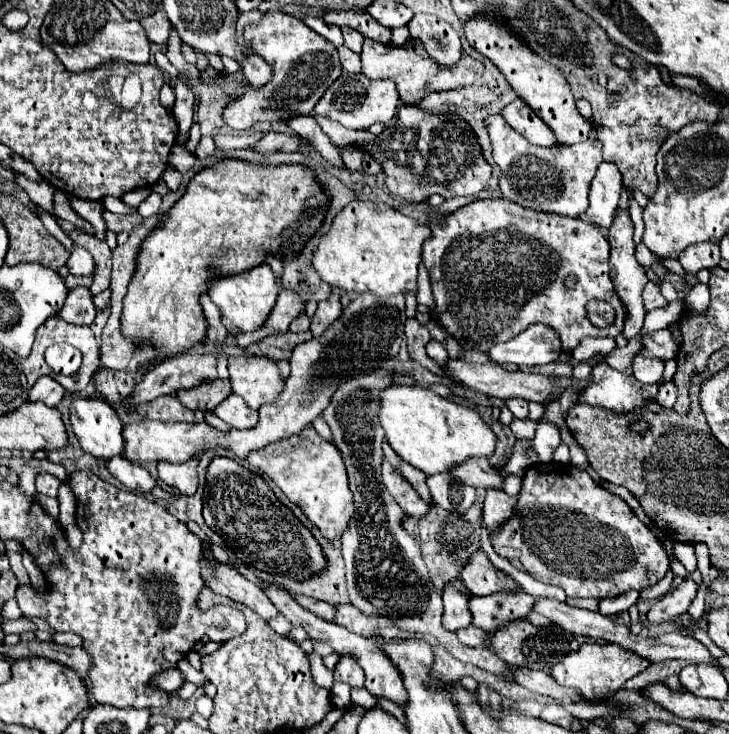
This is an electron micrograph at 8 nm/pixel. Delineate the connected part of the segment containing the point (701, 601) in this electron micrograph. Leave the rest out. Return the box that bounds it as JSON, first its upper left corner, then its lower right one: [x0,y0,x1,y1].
[689,581,707,619]

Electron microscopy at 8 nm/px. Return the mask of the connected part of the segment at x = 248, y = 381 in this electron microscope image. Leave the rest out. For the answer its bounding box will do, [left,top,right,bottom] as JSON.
[229,355,285,409]

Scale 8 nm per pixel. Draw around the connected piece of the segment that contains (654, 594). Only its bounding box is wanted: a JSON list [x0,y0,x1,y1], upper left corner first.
[639,568,674,600]

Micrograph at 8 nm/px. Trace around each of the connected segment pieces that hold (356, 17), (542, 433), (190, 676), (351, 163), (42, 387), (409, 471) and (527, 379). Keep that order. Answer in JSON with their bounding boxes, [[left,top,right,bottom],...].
[[325,11,389,43],[531,423,561,463],[177,657,208,687],[339,147,381,175],[29,377,65,407],[383,441,431,505],[445,359,591,403]]

